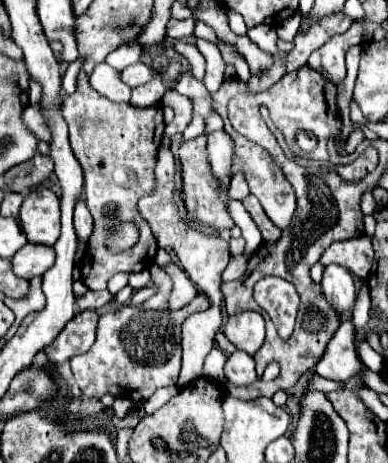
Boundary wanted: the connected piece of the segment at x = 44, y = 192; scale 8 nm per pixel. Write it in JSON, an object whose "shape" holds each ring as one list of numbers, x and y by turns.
{"shape":[[36,187,20,207,20,223,30,243,54,245,60,235,60,201,48,187]]}

